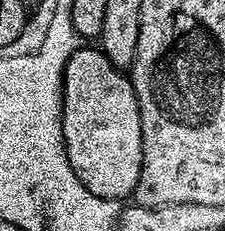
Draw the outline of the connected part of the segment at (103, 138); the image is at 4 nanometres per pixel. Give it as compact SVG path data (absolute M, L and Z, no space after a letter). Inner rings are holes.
M83 45L69 57L63 70L63 144L73 173L97 197L108 201L123 201L134 192L141 177L143 142L141 117L137 93L130 78L120 68L114 67L98 46Z

